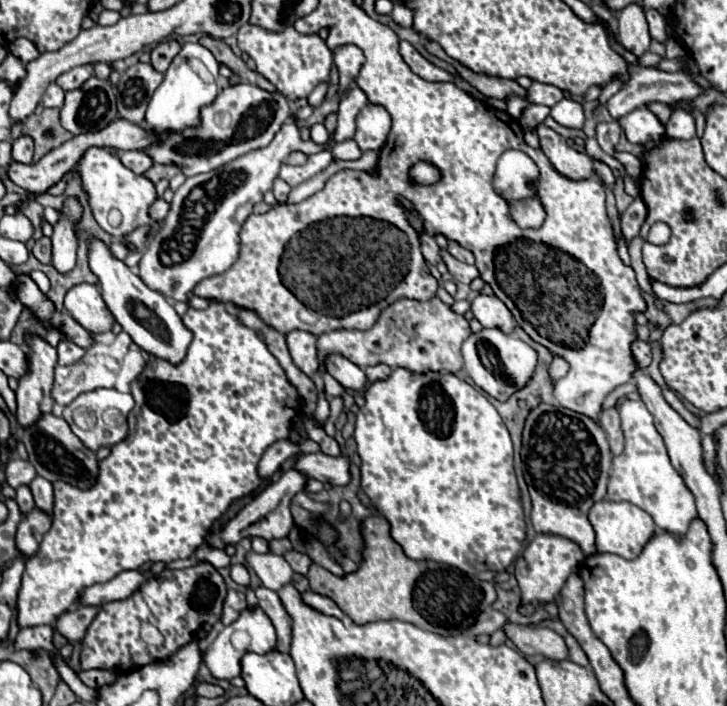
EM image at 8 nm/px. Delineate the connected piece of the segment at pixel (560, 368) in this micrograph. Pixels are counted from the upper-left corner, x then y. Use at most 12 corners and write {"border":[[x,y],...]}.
{"border":[[554,357],[548,369],[550,381],[562,379],[568,373],[568,363]]}

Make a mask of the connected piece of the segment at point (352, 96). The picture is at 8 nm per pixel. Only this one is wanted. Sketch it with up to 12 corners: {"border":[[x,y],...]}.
{"border":[[360,87],[340,99],[335,142],[354,139],[354,121],[368,97]]}

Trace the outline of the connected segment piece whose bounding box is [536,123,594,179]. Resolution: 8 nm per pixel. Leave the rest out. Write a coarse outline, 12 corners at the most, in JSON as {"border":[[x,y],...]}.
{"border":[[538,125],[540,149],[558,173],[588,179],[592,159],[572,149],[562,135]]}

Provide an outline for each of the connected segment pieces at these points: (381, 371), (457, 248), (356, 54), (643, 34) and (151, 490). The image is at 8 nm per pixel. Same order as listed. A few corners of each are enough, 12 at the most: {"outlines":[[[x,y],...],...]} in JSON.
{"outlines":[[[388,365],[366,367],[368,383],[386,379],[392,373]],[[448,241],[448,251],[464,263],[474,263],[474,255],[458,245]],[[356,45],[334,49],[340,91],[346,91],[364,65],[364,53]],[[638,3],[620,11],[618,39],[636,57],[652,39]],[[190,307],[92,489],[54,483],[20,627],[188,559],[302,399],[254,329]]]}

